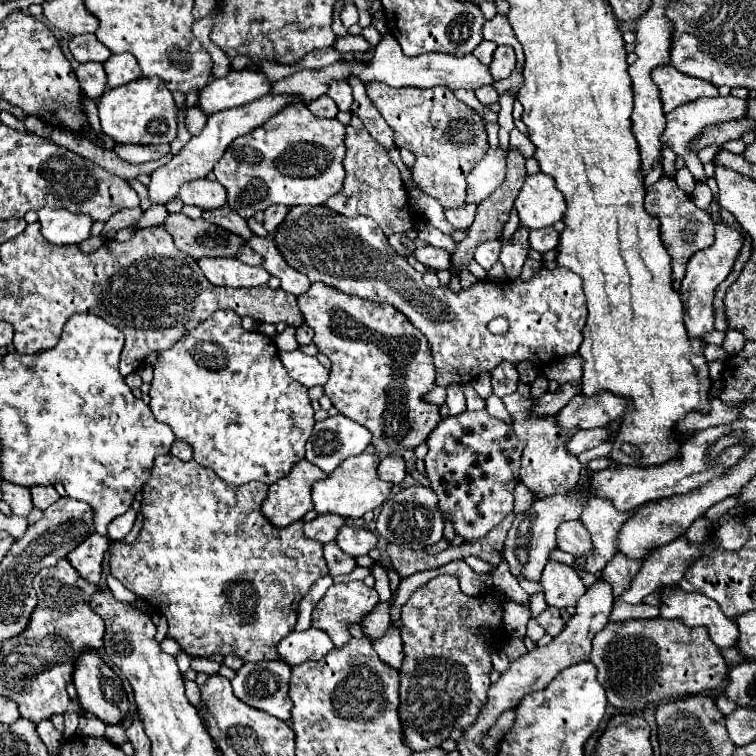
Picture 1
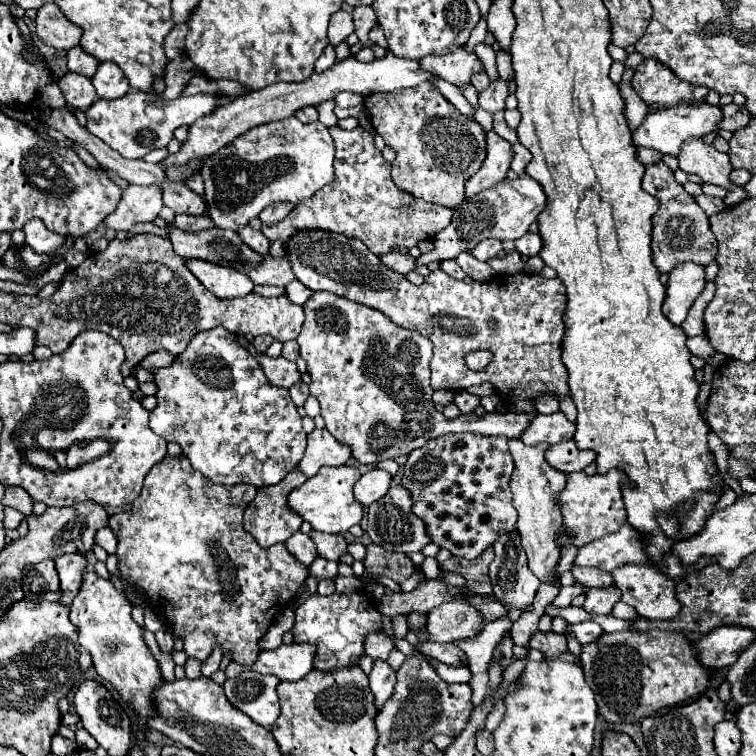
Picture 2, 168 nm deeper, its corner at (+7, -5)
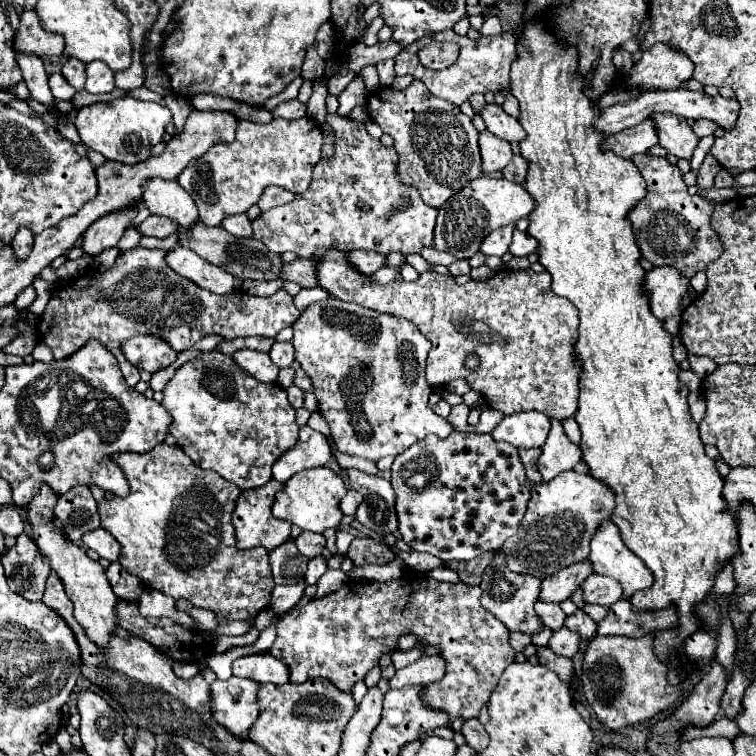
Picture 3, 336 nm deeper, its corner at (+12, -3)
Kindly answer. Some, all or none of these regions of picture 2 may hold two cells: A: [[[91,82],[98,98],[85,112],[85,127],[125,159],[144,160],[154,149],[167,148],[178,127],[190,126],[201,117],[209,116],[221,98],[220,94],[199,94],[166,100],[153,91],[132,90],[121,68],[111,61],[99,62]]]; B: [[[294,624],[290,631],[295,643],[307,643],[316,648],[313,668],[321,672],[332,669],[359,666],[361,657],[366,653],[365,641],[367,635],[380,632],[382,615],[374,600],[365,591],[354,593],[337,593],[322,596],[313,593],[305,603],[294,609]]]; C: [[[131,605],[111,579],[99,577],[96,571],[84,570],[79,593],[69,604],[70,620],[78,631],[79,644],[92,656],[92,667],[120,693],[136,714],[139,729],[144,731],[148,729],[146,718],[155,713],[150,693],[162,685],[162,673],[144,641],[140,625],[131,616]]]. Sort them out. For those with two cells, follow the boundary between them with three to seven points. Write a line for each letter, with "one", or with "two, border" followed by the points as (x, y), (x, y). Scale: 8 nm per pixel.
A: two, border (131, 89), (117, 98), (97, 98)
B: one
C: one

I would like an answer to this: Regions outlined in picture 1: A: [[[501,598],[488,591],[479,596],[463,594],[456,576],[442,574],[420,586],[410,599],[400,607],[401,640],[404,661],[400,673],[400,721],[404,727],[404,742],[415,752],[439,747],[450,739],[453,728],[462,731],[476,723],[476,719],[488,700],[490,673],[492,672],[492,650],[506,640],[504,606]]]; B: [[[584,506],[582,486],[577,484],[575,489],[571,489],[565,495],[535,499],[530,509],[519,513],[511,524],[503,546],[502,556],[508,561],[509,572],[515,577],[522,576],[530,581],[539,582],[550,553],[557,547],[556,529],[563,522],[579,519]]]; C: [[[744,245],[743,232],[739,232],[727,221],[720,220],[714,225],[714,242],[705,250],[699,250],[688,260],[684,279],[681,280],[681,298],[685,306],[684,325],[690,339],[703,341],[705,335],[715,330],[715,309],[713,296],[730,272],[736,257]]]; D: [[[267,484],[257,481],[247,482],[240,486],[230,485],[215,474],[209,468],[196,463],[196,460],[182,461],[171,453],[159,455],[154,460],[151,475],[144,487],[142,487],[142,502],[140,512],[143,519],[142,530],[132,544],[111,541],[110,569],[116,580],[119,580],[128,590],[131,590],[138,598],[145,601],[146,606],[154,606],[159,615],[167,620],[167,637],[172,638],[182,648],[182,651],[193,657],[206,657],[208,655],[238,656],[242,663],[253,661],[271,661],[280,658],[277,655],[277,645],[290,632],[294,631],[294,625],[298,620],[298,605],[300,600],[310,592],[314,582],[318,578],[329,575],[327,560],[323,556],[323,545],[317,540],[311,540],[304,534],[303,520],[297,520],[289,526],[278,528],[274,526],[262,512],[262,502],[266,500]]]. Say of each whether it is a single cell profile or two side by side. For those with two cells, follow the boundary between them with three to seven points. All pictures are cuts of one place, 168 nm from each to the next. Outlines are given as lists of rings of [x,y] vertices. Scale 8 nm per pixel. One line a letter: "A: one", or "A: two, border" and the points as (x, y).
A: one
B: one
C: one
D: one

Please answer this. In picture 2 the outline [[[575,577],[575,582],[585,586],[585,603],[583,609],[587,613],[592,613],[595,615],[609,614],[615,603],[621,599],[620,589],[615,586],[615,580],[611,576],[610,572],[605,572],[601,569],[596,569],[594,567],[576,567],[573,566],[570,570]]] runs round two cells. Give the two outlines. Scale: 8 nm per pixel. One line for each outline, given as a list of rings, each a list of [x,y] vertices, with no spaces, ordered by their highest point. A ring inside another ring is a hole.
[[[576,567],[570,570],[575,582],[585,586],[586,590],[606,590],[615,586],[615,580],[610,572],[594,567]]]
[[[616,586],[606,590],[586,590],[583,609],[595,615],[609,614],[615,603],[621,599],[620,589]]]

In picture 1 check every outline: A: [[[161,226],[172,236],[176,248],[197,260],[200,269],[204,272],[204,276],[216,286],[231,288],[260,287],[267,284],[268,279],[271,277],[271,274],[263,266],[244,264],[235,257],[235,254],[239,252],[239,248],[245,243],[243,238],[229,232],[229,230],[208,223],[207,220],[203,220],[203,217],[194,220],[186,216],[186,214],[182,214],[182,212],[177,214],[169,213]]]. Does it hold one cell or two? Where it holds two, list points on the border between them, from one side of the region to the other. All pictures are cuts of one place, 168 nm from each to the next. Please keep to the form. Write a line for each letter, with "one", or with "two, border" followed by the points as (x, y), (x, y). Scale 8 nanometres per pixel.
A: two, border (234, 257), (204, 256), (198, 261)

